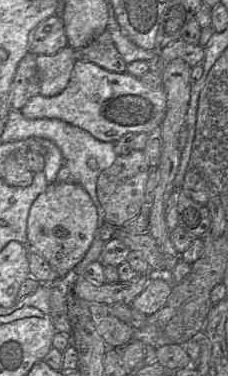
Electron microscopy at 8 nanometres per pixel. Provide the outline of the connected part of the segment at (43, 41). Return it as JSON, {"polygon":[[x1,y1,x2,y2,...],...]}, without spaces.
{"polygon":[[51,16,42,21,31,33,29,53,53,55,68,45,60,16]]}

